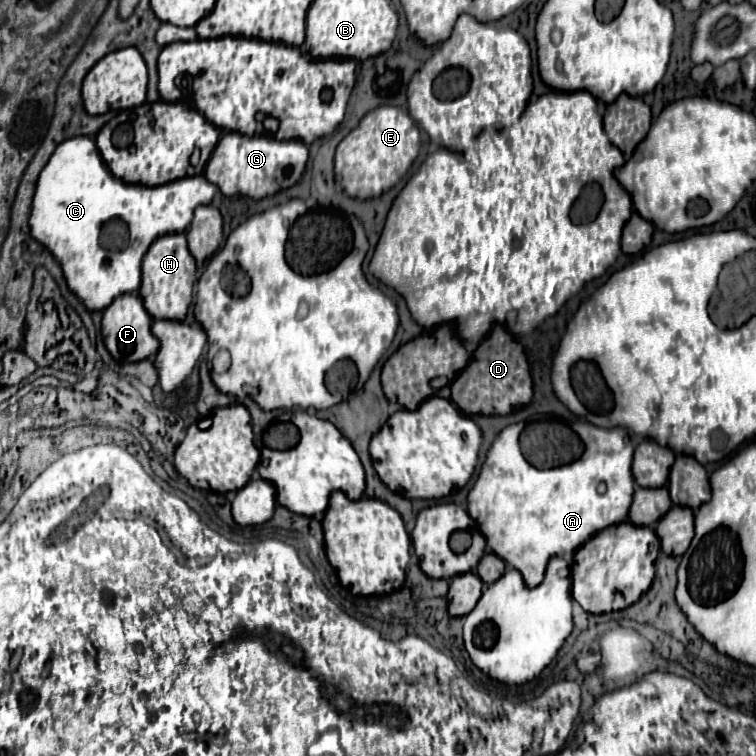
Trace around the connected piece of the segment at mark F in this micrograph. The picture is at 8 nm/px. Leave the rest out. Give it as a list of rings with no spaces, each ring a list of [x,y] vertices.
[[[126,293],[112,301],[102,315],[102,335],[106,349],[118,363],[136,363],[158,351],[158,339],[150,333],[152,317],[146,313],[138,293]]]

